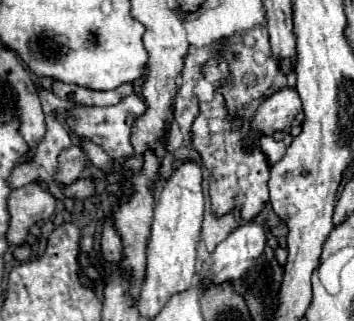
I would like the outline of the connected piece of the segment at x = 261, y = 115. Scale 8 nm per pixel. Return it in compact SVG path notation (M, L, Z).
M281 89L279 93L267 97L251 119L251 127L257 135L273 135L291 127L297 111L301 109L301 99L295 89Z

